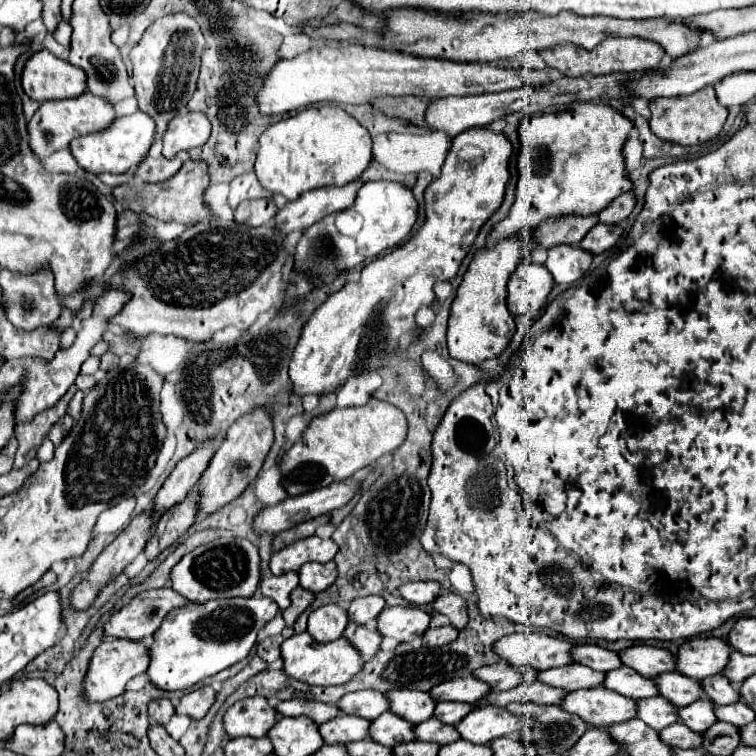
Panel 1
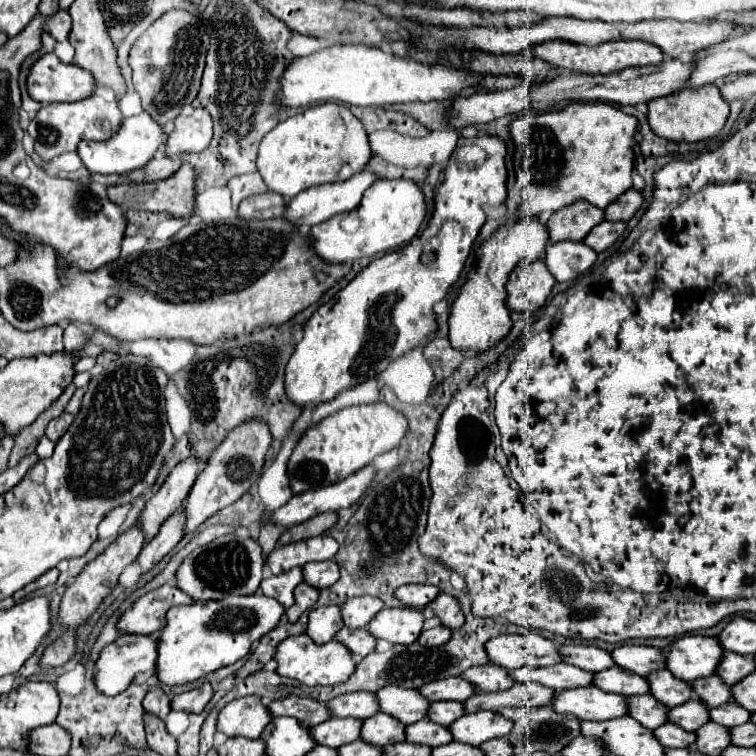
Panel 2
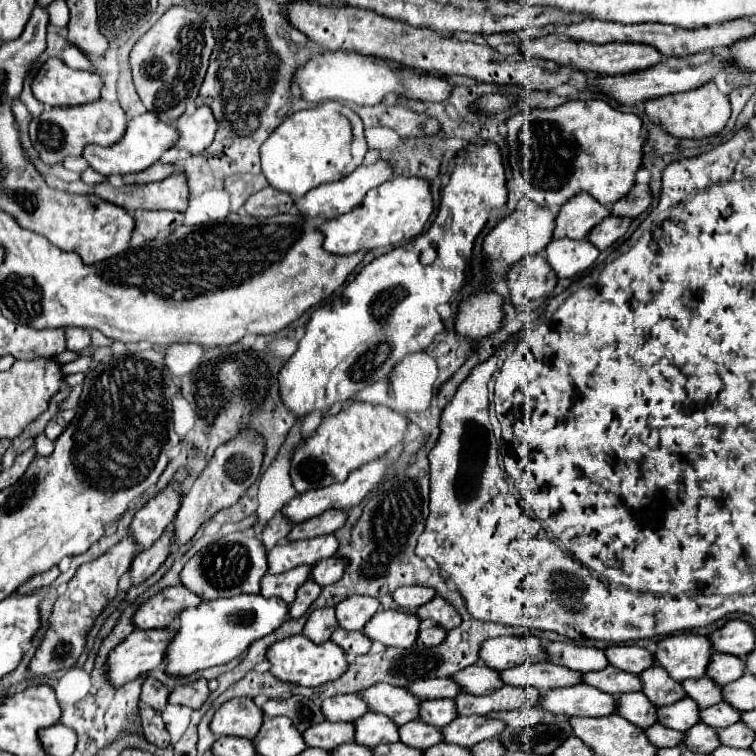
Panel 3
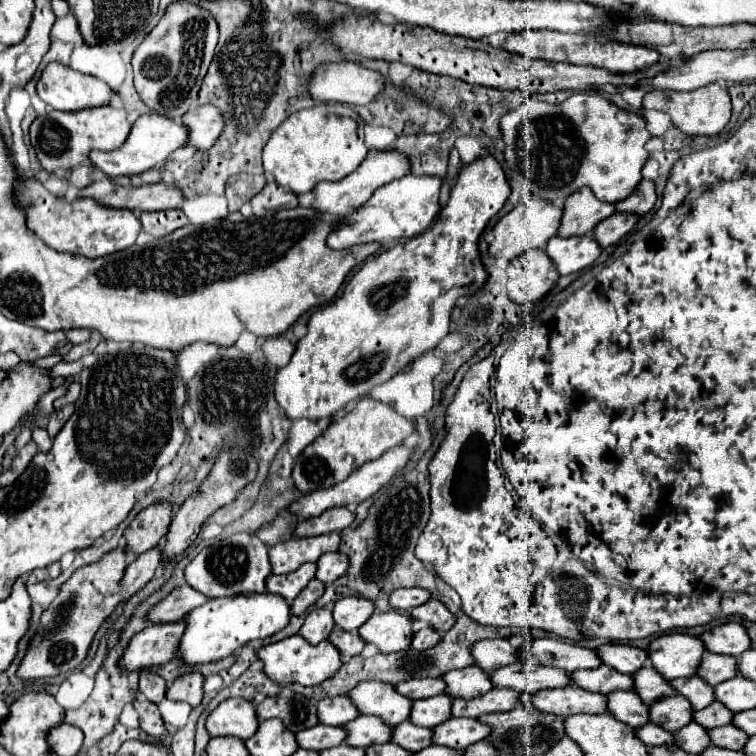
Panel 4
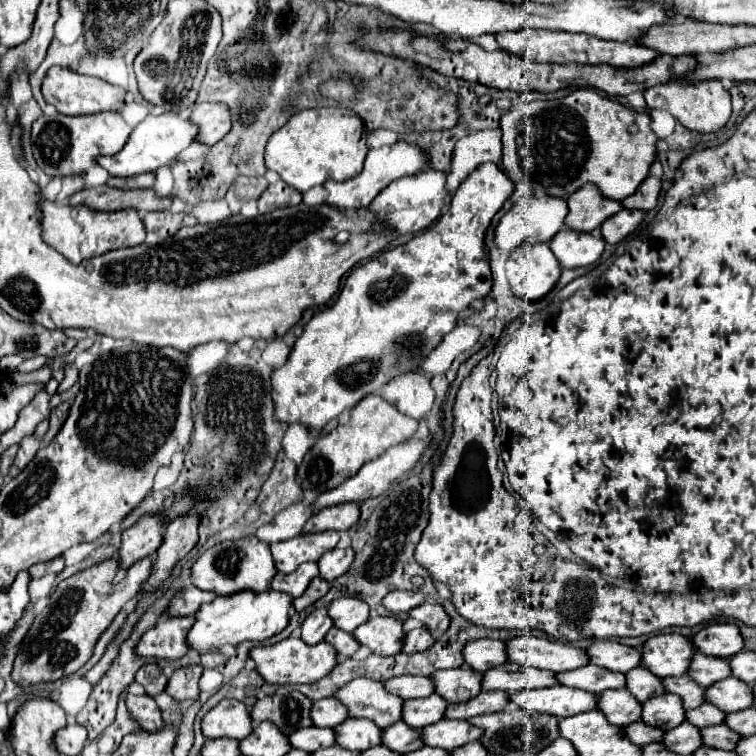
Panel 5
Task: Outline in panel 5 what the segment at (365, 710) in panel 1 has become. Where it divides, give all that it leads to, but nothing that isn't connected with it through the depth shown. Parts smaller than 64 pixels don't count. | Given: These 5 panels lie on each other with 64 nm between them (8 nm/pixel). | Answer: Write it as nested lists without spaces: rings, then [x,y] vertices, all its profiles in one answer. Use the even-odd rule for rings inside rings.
[[[334,696],[322,698],[322,700],[314,702],[314,710],[312,710],[312,722],[314,722],[314,726],[336,728],[348,716],[350,714],[348,714],[346,706],[338,698],[334,698]]]

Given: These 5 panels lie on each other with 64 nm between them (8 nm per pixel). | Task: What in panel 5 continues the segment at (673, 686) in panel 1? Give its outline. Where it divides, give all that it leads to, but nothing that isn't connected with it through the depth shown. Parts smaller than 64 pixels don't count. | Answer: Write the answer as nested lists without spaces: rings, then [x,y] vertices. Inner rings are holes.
[[[638,666],[626,674],[626,688],[636,696],[638,702],[646,702],[652,696],[666,692],[666,688],[662,688],[662,680],[654,676],[646,666]]]

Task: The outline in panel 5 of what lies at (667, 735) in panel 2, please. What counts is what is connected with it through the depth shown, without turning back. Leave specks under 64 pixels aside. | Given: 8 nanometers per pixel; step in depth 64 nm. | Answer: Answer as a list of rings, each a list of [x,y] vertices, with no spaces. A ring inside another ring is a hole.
[[[636,722],[634,726],[626,726],[626,736],[638,744],[638,746],[646,746],[646,744],[652,744],[652,742],[662,742],[664,738],[664,732],[658,730],[656,726],[650,726],[646,722]]]

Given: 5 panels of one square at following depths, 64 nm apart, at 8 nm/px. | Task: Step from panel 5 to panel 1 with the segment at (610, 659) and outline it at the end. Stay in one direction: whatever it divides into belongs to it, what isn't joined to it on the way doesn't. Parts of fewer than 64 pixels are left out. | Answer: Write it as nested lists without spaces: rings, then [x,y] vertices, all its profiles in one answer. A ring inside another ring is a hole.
[[[632,646],[620,652],[622,662],[636,672],[640,672],[646,678],[658,678],[664,672],[674,672],[676,670],[676,654],[664,648],[654,648],[654,646]]]

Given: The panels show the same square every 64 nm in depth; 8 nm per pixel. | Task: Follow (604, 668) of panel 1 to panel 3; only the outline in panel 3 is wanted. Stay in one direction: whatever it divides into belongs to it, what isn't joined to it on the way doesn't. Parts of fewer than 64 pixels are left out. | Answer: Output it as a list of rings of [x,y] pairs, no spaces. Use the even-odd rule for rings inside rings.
[[[548,642],[546,652],[550,654],[550,662],[568,666],[576,672],[594,672],[594,670],[604,670],[608,666],[606,654],[594,646],[574,646],[572,642]]]

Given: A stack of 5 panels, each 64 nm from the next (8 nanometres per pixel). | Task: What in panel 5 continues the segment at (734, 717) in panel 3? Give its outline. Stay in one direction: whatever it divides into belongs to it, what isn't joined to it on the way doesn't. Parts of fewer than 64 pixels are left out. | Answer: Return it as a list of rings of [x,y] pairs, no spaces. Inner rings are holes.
[[[704,702],[702,706],[694,708],[694,710],[686,710],[686,720],[698,728],[706,728],[706,726],[718,726],[726,720],[726,712],[718,710],[714,704]]]

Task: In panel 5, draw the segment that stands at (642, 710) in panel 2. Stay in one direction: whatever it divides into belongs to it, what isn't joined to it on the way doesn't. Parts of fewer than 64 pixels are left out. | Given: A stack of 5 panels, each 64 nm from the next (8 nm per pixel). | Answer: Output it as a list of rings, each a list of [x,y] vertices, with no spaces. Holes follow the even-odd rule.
[[[606,690],[600,694],[598,708],[606,714],[608,722],[616,726],[630,726],[642,720],[642,704],[626,690]]]

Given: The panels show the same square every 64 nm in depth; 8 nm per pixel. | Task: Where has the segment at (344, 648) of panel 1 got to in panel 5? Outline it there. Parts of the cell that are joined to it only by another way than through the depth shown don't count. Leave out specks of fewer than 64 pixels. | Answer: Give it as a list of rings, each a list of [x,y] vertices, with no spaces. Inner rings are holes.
[[[290,636],[272,646],[256,646],[254,650],[250,650],[250,658],[256,662],[256,670],[260,672],[260,676],[270,684],[312,684],[328,676],[338,664],[334,646],[330,646],[328,642],[310,646],[298,636]]]

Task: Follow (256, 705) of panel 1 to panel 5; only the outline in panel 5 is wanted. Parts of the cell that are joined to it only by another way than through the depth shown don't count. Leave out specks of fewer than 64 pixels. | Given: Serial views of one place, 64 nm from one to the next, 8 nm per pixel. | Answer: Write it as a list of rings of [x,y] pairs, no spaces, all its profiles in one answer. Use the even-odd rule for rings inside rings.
[[[224,698],[202,718],[202,732],[206,738],[224,738],[218,732],[250,732],[252,718],[244,702]]]

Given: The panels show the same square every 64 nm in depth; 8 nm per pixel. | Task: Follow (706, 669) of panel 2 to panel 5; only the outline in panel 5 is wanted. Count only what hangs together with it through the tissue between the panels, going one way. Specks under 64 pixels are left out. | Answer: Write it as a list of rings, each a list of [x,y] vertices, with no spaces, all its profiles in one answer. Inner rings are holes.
[[[682,634],[652,636],[644,642],[644,648],[642,648],[642,660],[646,668],[654,672],[658,678],[688,674],[694,654],[696,654],[694,642]]]

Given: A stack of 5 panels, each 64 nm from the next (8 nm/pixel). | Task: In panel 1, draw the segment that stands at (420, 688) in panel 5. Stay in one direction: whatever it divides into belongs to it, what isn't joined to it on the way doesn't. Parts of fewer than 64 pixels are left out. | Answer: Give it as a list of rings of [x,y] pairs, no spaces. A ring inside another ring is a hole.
[[[468,676],[468,678],[460,678],[460,680],[450,680],[450,682],[442,682],[438,686],[434,686],[434,690],[430,690],[432,698],[442,702],[442,700],[452,700],[452,702],[468,702],[468,704],[478,704],[480,700],[484,700],[490,694],[490,684]]]

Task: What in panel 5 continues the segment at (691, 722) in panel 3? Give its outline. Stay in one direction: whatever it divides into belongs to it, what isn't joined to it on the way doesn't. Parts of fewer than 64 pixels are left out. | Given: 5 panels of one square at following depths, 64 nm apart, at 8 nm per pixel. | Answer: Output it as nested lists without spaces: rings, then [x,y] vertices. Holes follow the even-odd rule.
[[[660,694],[642,704],[642,720],[660,730],[672,730],[686,720],[686,710],[676,694]]]

